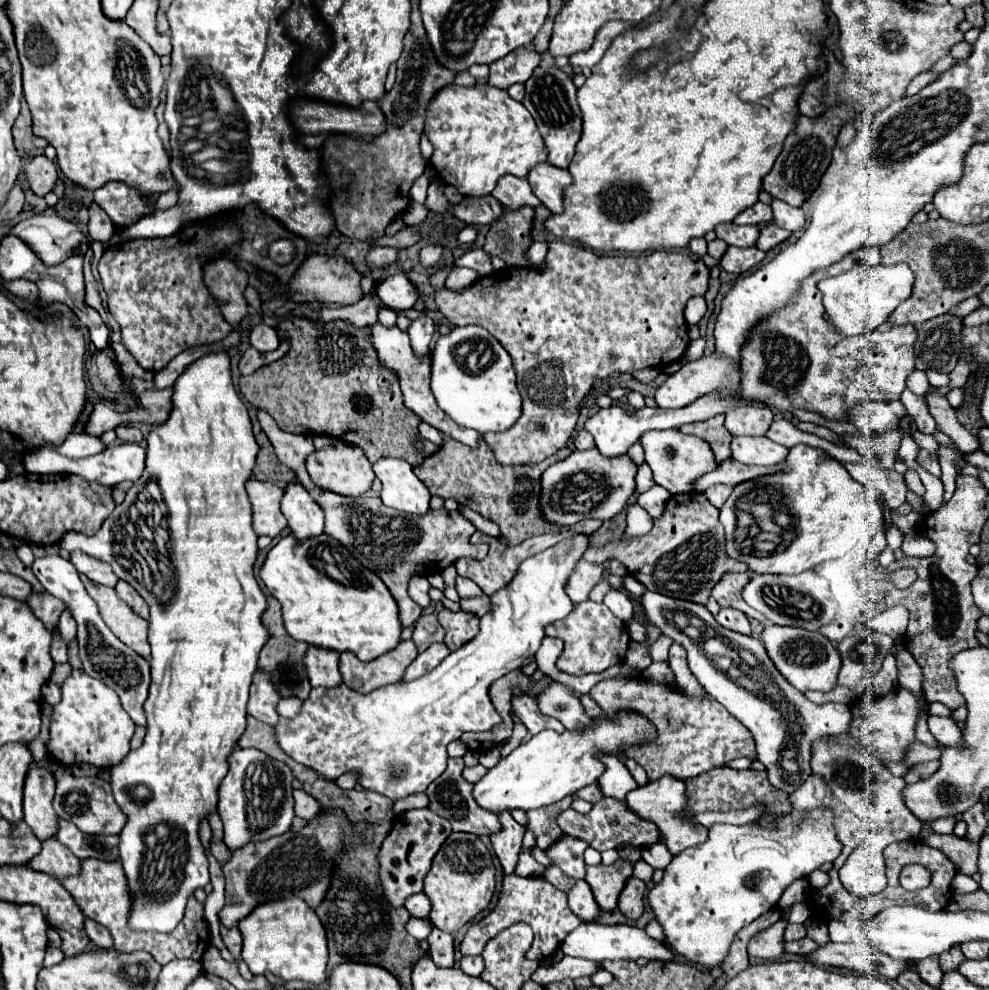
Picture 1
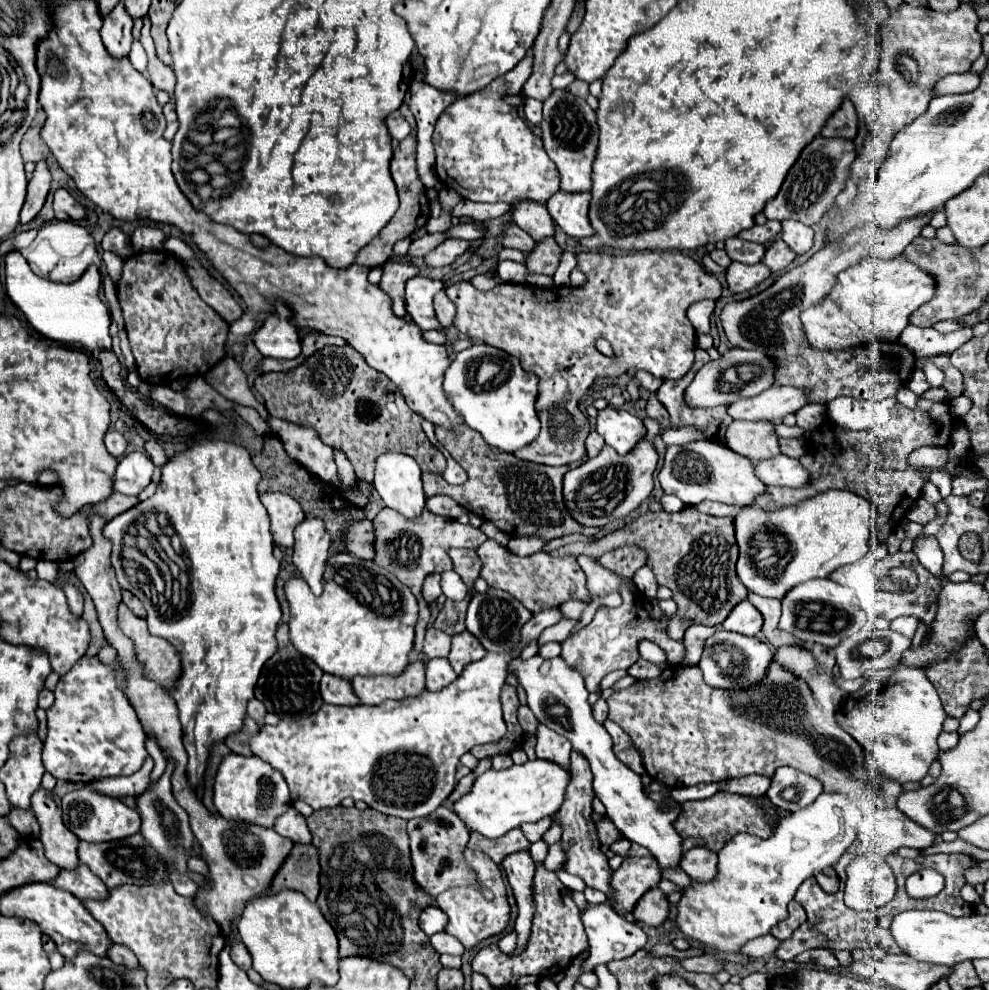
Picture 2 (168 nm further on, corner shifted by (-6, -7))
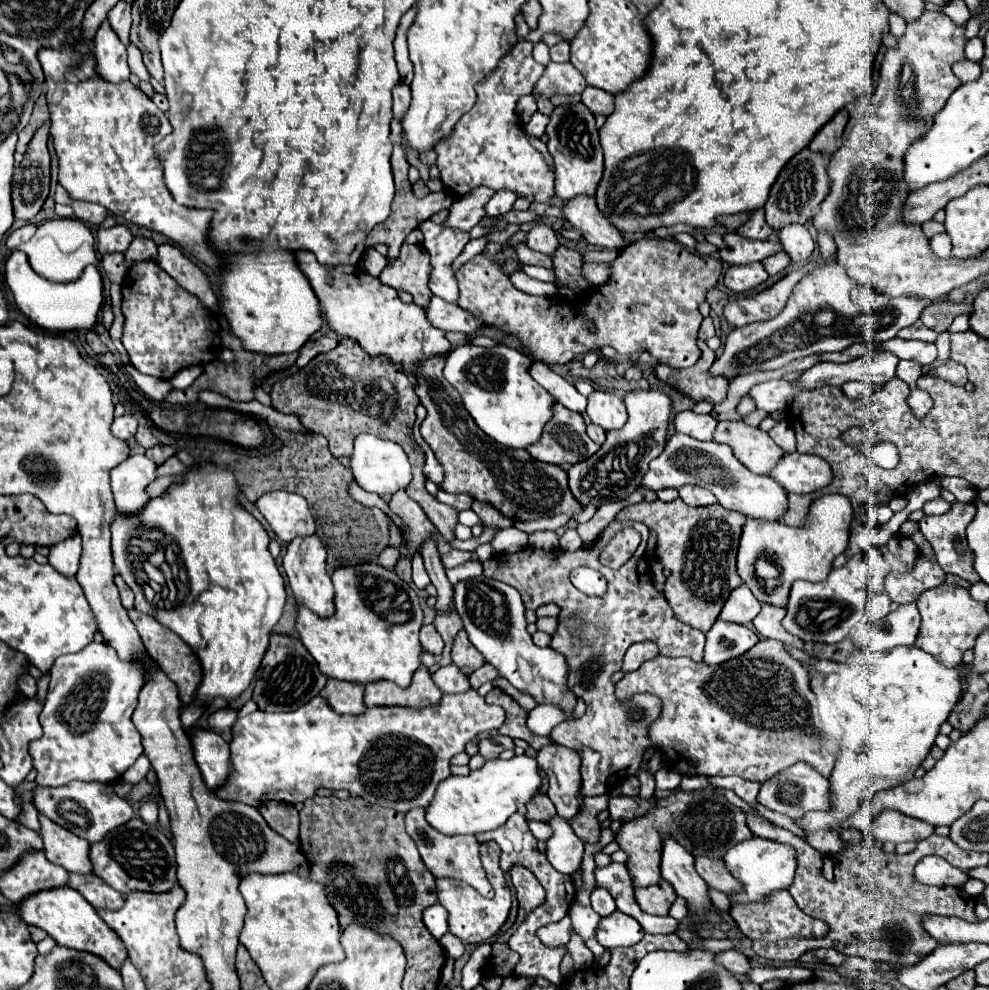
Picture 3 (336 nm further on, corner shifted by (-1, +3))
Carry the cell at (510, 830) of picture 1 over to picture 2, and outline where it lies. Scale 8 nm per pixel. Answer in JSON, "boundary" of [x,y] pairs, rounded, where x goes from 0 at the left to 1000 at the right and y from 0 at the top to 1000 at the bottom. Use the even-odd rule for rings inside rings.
{"boundary":[[[534,861],[518,863],[508,871],[508,877],[512,881],[514,893],[518,895],[520,907],[524,911],[524,929],[522,929],[522,943],[524,952],[518,962],[518,966],[524,966],[530,962],[530,956],[534,954],[536,947],[536,937],[538,937],[538,927],[540,927],[540,907],[538,907],[538,887],[540,887],[540,869],[536,867]]]}

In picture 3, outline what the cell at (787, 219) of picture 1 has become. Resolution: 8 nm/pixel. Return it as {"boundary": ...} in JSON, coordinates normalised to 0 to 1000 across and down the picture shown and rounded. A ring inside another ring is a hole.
{"boundary":[[[796,226],[788,232],[788,242],[792,253],[800,259],[802,265],[814,265],[824,253],[824,244],[814,226]]]}

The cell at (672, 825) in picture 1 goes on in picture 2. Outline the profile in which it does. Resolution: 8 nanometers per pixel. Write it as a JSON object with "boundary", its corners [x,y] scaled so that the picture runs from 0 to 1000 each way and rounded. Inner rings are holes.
{"boundary":[[[700,857],[692,861],[692,867],[688,871],[688,877],[706,891],[720,891],[724,887],[724,873],[726,865],[712,857]]]}

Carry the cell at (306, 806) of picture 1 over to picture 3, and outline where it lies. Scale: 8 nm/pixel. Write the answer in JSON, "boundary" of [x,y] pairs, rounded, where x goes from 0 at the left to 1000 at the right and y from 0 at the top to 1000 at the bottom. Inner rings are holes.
{"boundary":[[[268,810],[262,814],[264,824],[270,828],[270,832],[282,840],[292,851],[302,848],[302,820],[296,812],[288,810]]]}

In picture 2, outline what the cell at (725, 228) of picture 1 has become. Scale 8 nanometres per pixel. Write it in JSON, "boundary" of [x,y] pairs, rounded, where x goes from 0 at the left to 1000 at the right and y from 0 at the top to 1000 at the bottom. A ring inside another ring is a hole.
{"boundary":[[[738,240],[738,242],[734,242],[734,255],[742,265],[766,267],[775,257],[775,248],[768,248],[762,244],[752,244],[750,240]]]}

